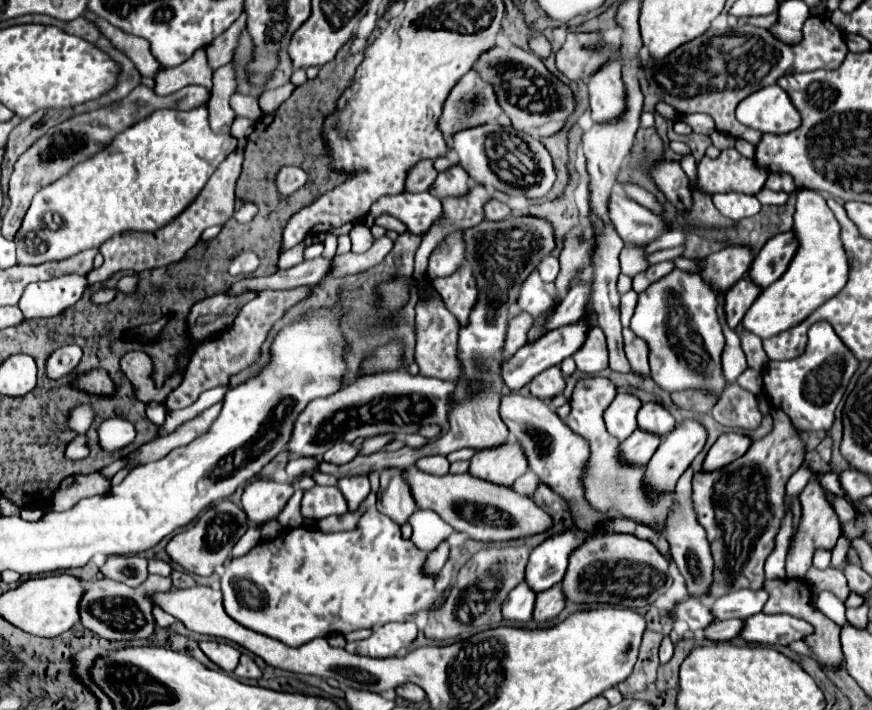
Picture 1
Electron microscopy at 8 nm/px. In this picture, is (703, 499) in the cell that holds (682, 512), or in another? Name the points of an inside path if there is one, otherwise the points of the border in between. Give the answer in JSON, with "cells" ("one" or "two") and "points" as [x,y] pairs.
{"cells":"two","points":[[695,473],[694,478],[692,478],[693,494],[691,495],[691,500],[698,516],[698,522],[706,531],[715,562],[713,584],[709,587]]}

